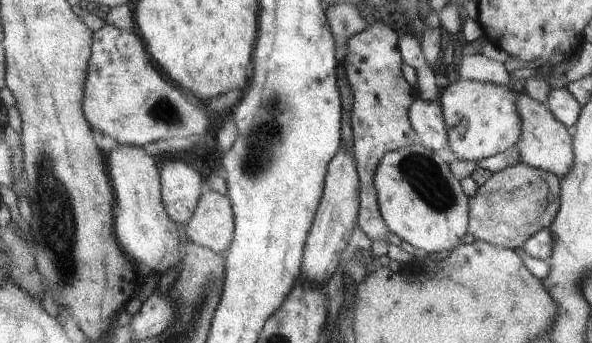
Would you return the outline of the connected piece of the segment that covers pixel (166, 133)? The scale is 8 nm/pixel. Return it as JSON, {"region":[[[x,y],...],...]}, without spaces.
{"region":[[[107,23],[93,32],[92,60],[84,97],[85,117],[95,131],[112,137],[119,145],[162,145],[163,140],[173,137],[199,141],[211,127],[207,107],[195,95],[185,93],[161,75],[145,44],[135,32]]]}

